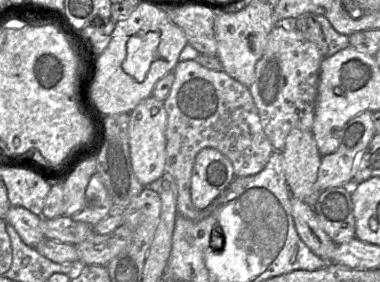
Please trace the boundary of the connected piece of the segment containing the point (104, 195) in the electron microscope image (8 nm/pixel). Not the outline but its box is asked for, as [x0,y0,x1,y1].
[71,173,113,226]

